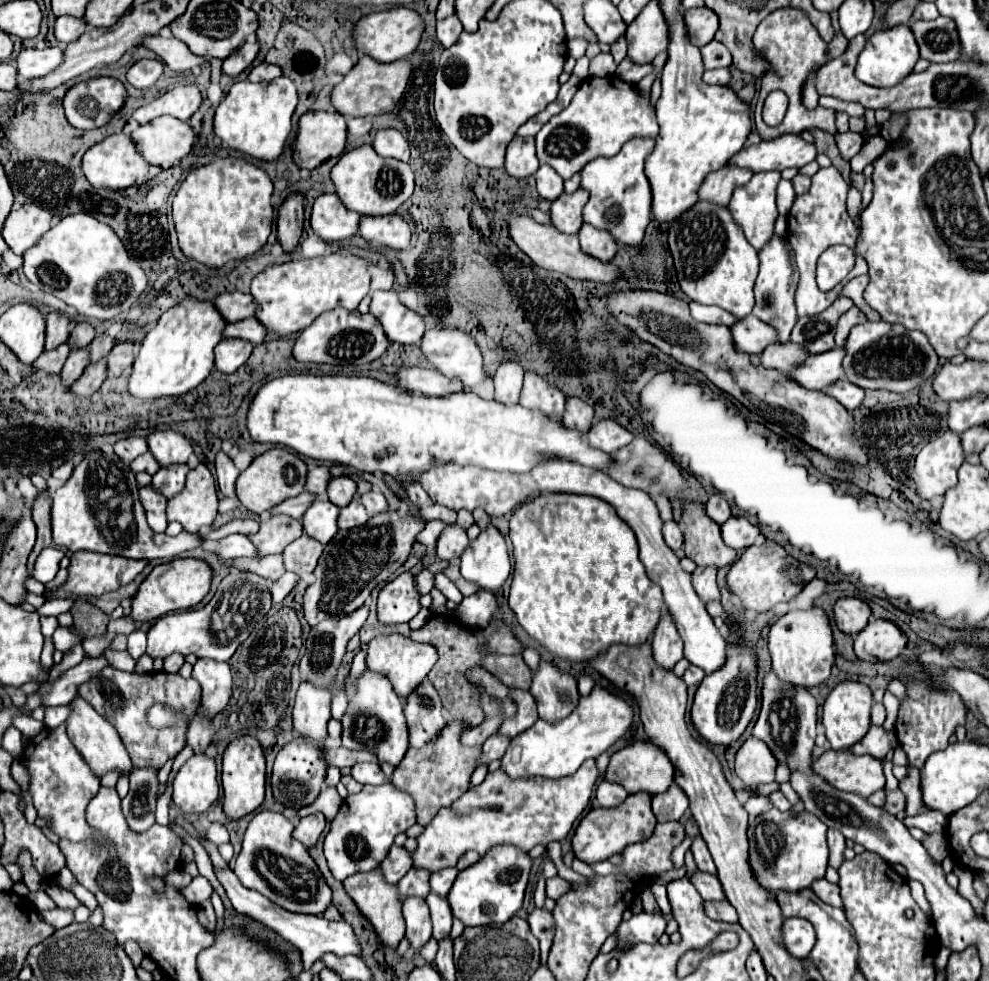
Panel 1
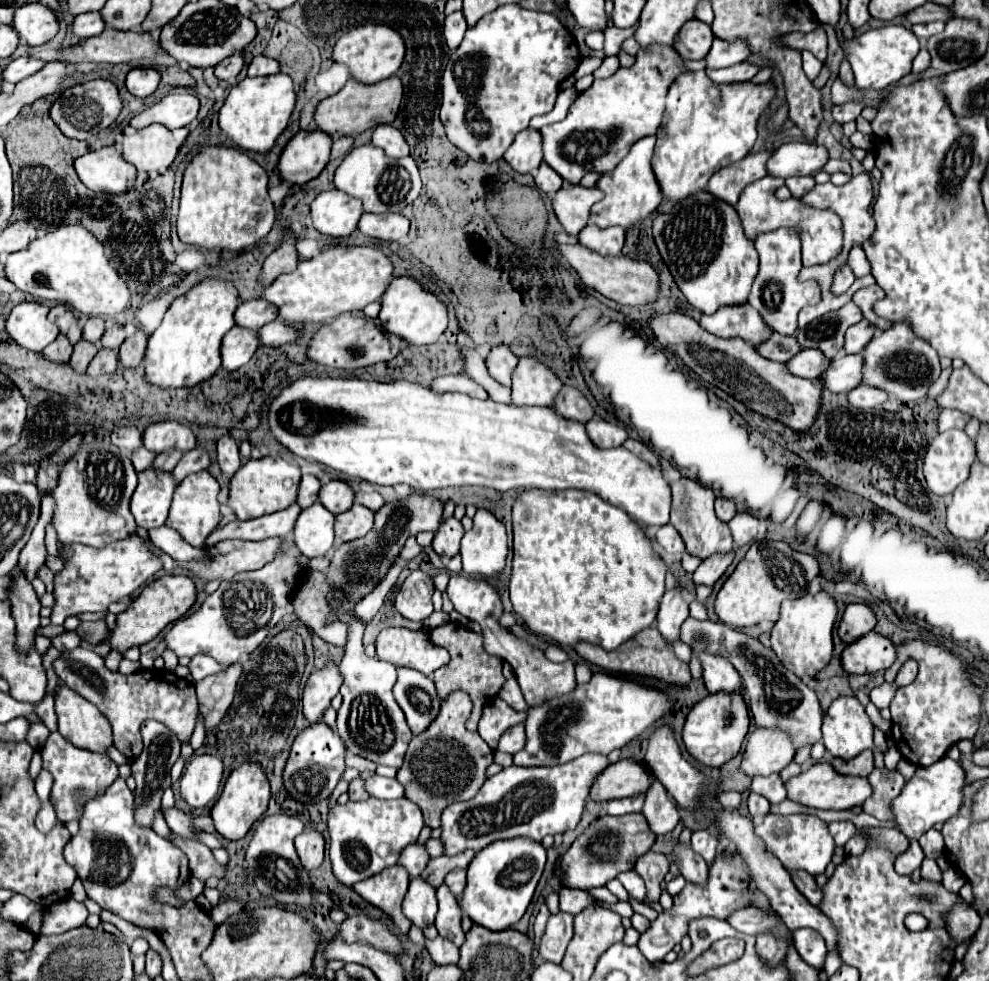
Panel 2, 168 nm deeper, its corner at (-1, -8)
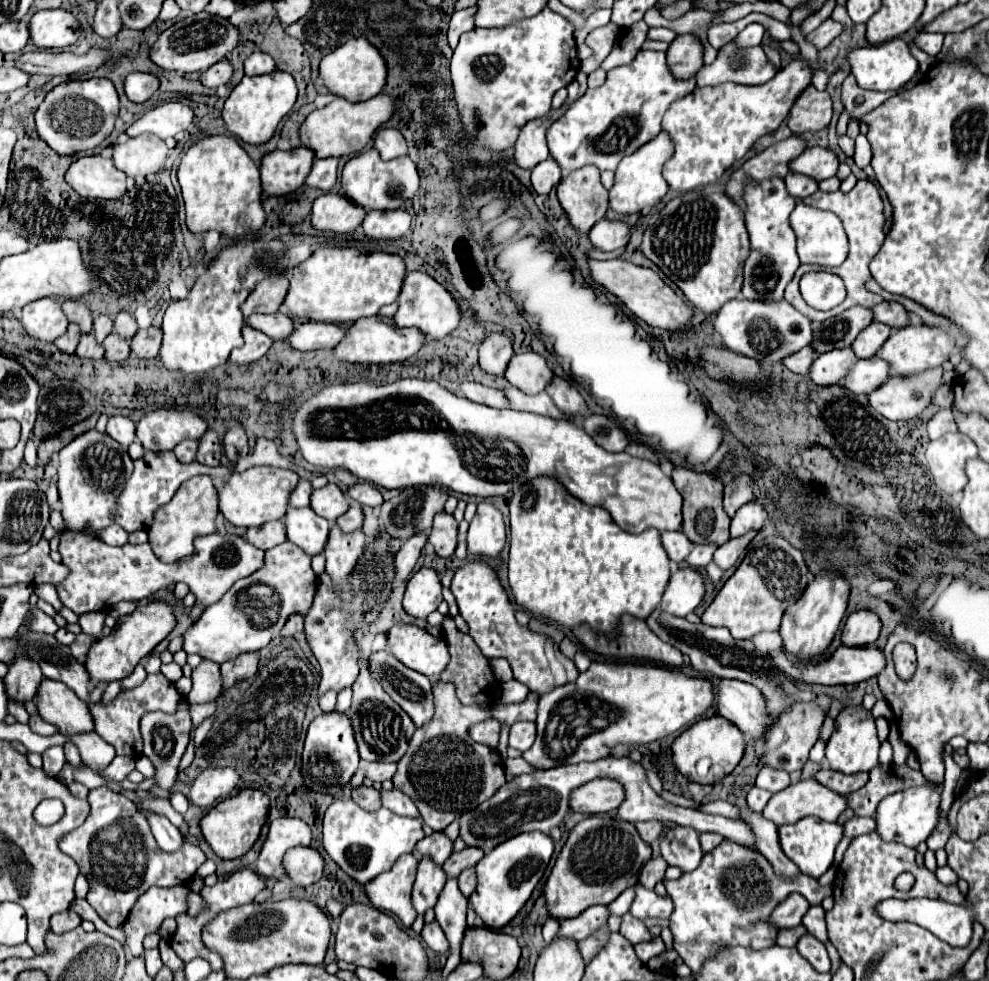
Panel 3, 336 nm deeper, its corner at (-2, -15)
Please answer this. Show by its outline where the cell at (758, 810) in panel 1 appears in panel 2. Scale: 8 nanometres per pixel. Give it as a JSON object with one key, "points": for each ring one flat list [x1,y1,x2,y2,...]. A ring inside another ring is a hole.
{"points":[[751,791,749,799,747,799,747,805,749,805,751,815,767,815,769,813,769,801,759,793]]}

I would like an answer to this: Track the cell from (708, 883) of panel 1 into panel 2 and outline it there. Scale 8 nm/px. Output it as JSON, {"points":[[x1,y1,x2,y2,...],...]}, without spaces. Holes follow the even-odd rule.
{"points":[[677,843,671,851,673,855,673,861,679,865,679,871,681,875,687,879,687,881,695,881,695,883,703,883,707,881,707,873,709,873,709,867,705,863,705,859,695,853,691,847,685,847,681,843]]}

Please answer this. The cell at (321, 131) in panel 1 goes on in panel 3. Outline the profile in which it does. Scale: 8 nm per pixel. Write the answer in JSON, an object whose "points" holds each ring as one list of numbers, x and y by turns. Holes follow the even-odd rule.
{"points":[[304,146,288,152,274,150,266,154,260,168,264,192,270,196,284,196,296,192,304,186,304,180,308,178,314,160,316,154]]}

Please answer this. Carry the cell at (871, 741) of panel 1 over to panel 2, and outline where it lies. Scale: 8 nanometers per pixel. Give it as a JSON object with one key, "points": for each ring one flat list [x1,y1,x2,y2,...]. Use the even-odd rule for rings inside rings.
{"points":[[863,751,859,757,851,759,851,761,843,761,843,759,833,759,831,761,833,769,841,775,853,775,853,777,867,777,867,773,871,773,873,769,873,753]]}

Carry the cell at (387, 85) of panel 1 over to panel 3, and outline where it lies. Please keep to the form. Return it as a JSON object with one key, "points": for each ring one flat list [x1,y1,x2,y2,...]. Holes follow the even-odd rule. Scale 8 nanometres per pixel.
{"points":[[378,94,368,102,350,102,336,98,324,108,318,108,308,114,300,128,302,144,316,152,318,158,330,158,330,156,344,156,360,152,374,136,374,132,392,118,396,110,394,98,390,94]]}

